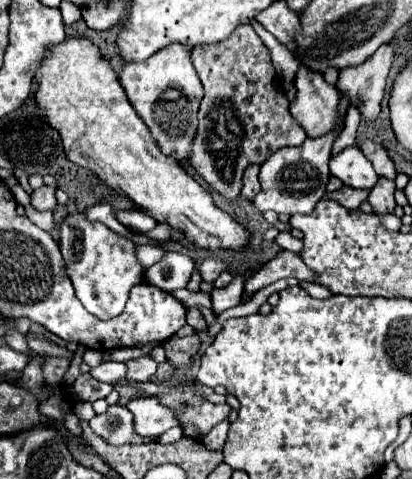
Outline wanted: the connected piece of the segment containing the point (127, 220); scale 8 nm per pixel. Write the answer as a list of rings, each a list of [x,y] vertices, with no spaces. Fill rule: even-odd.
[[[121,210],[117,212],[117,220],[125,226],[129,226],[133,232],[147,233],[152,228],[155,228],[155,220],[149,218],[147,214],[143,214],[141,210]]]

